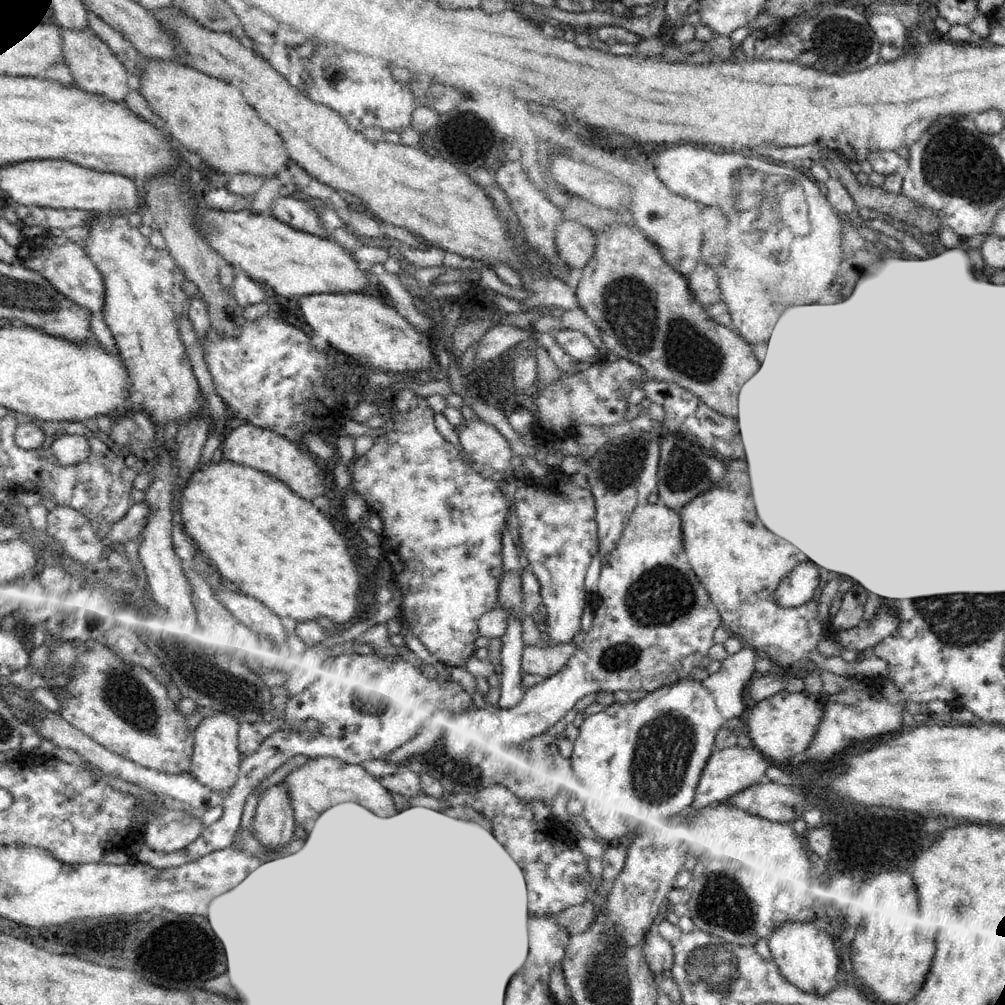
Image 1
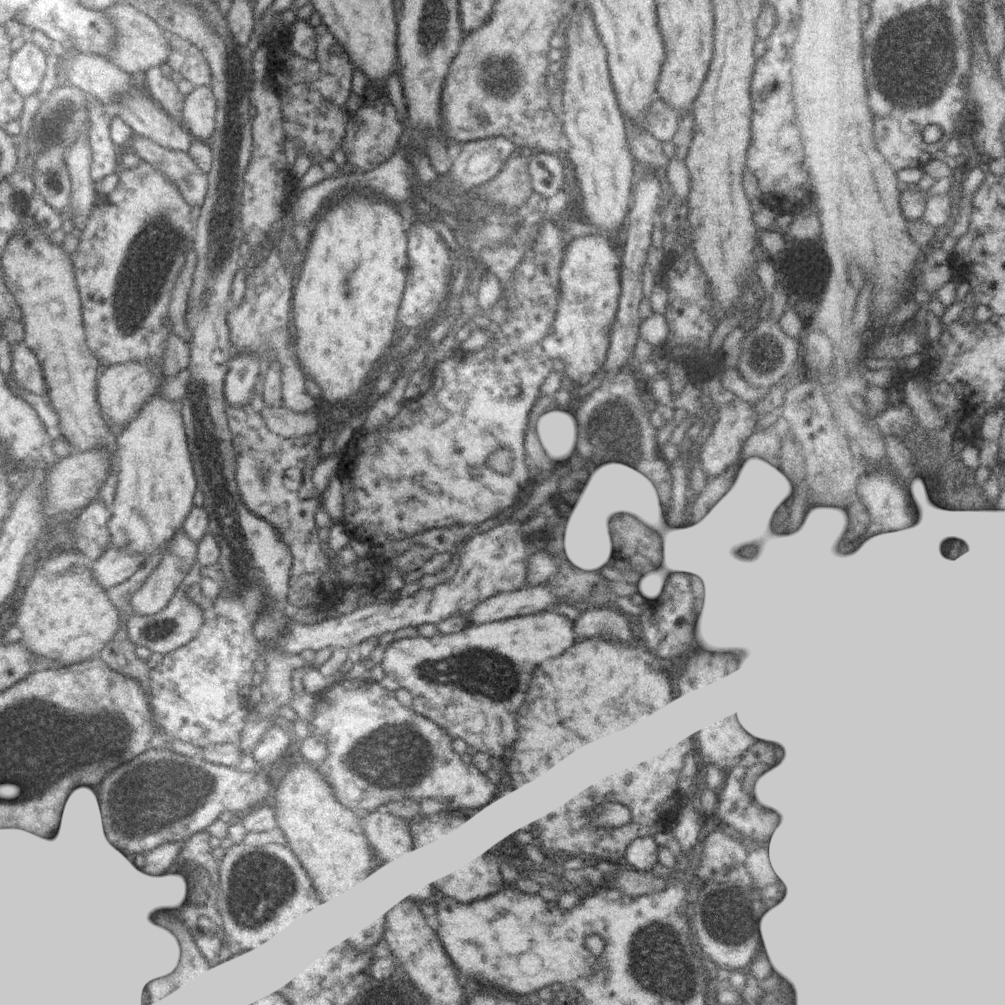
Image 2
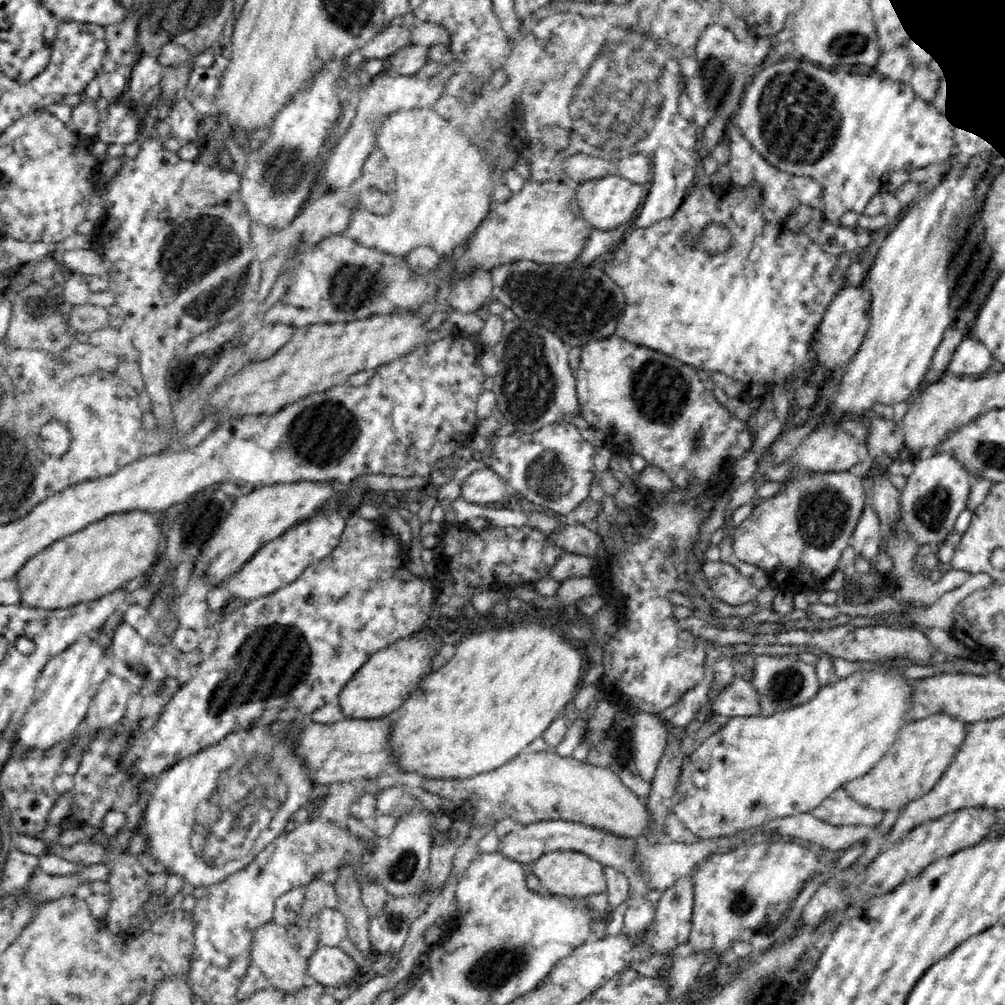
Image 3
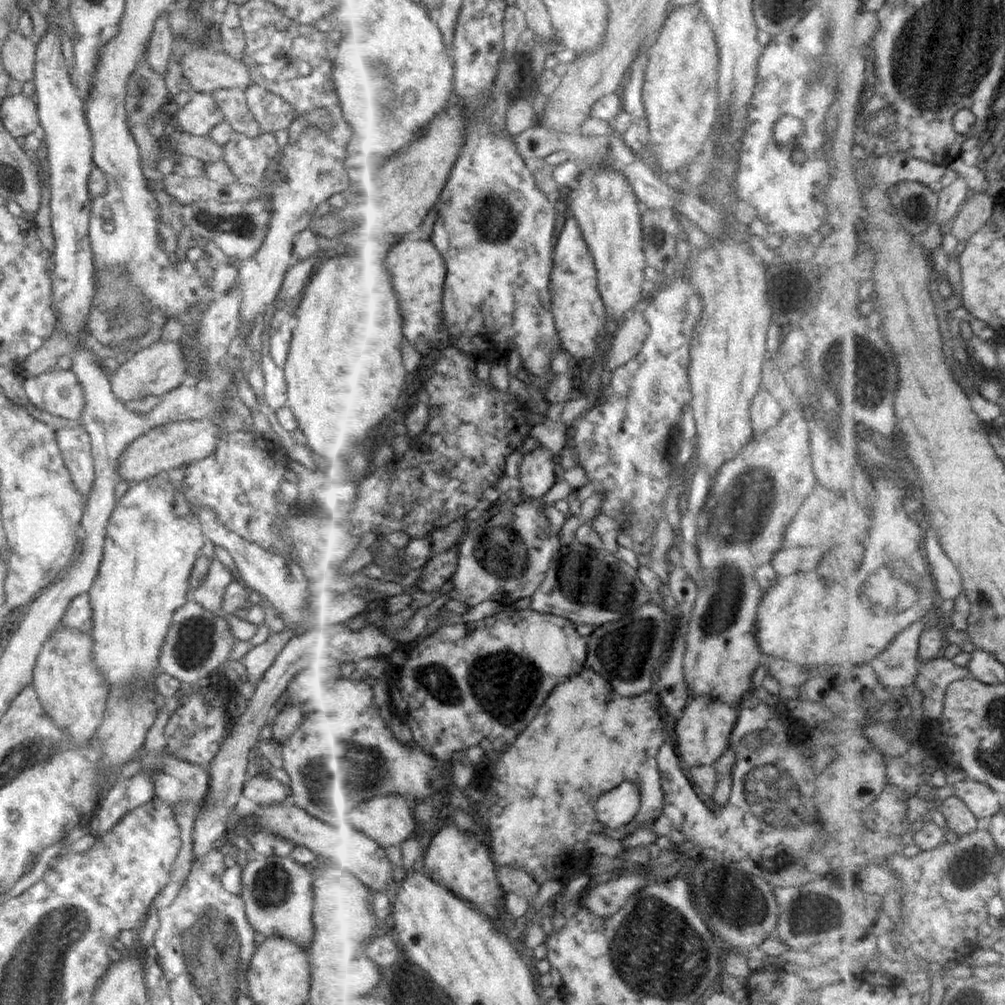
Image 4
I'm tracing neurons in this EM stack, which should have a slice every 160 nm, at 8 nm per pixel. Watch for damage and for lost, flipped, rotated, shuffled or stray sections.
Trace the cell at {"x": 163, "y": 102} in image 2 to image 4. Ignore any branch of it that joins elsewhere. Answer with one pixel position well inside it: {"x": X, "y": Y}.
{"x": 162, "y": 45}

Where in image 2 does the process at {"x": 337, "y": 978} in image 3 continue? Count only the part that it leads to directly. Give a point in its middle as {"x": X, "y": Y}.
{"x": 199, "y": 112}

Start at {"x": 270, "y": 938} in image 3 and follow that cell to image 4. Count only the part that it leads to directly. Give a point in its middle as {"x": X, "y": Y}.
{"x": 205, "y": 71}

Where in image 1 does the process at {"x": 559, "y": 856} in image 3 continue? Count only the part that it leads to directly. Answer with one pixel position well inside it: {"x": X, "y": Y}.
{"x": 216, "y": 761}

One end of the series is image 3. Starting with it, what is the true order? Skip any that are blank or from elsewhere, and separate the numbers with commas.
3, 4, 1, 2

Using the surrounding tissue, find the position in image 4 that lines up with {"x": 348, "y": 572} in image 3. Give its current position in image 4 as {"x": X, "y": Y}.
{"x": 528, "y": 327}

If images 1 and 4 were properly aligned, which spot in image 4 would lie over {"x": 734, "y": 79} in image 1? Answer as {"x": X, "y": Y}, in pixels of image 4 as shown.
{"x": 986, "y": 483}

